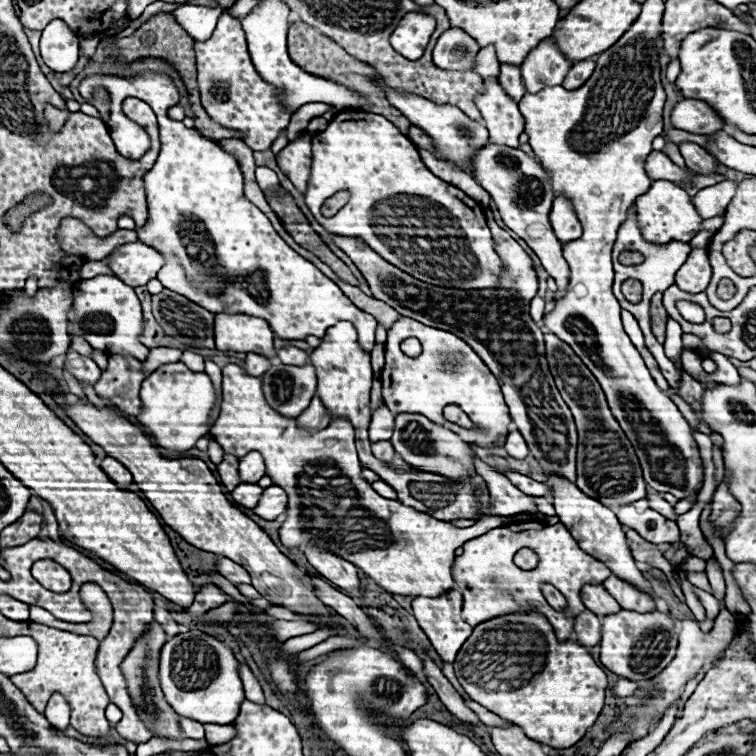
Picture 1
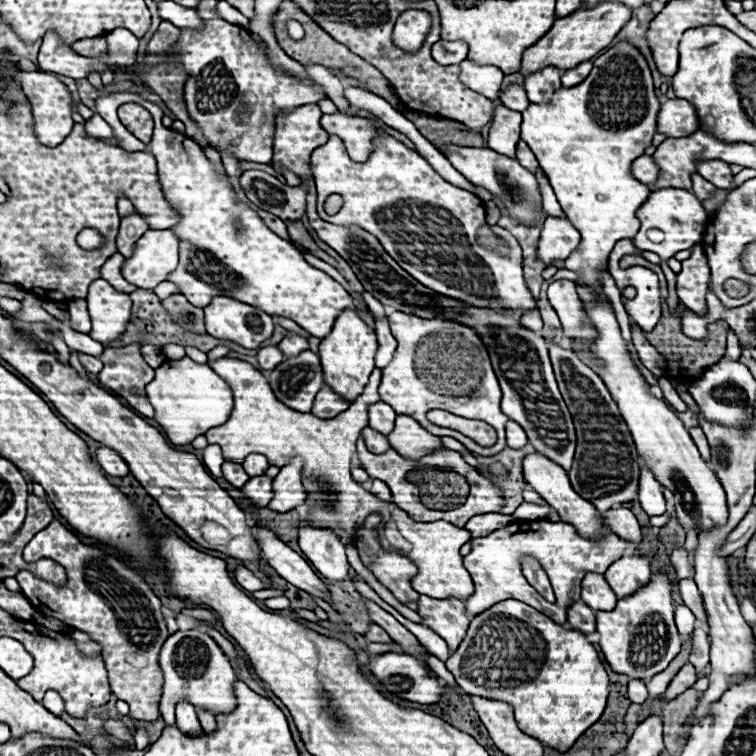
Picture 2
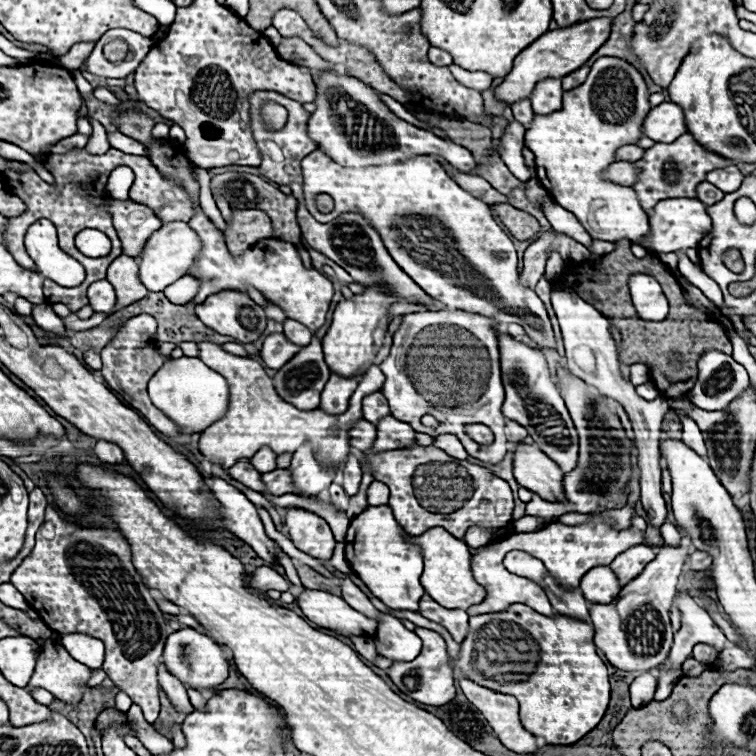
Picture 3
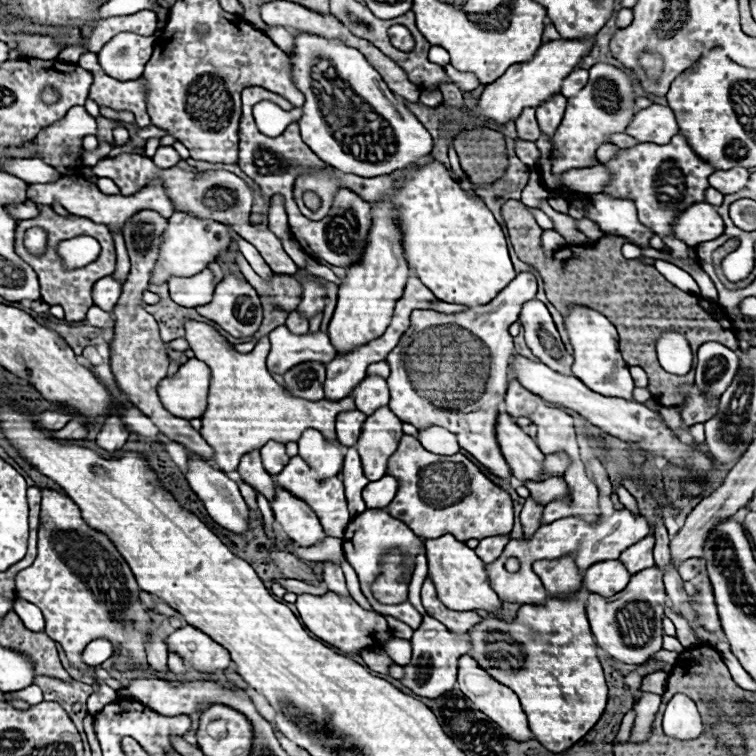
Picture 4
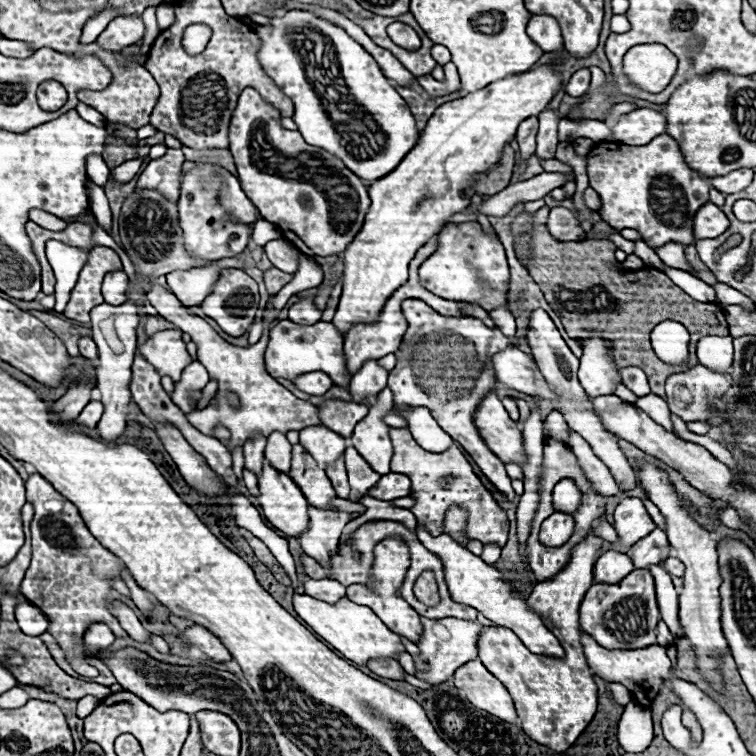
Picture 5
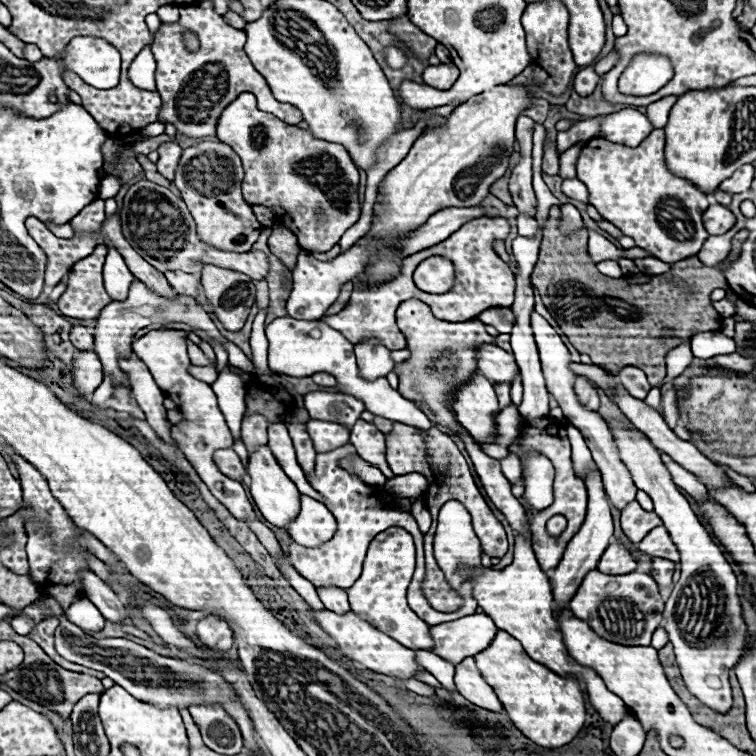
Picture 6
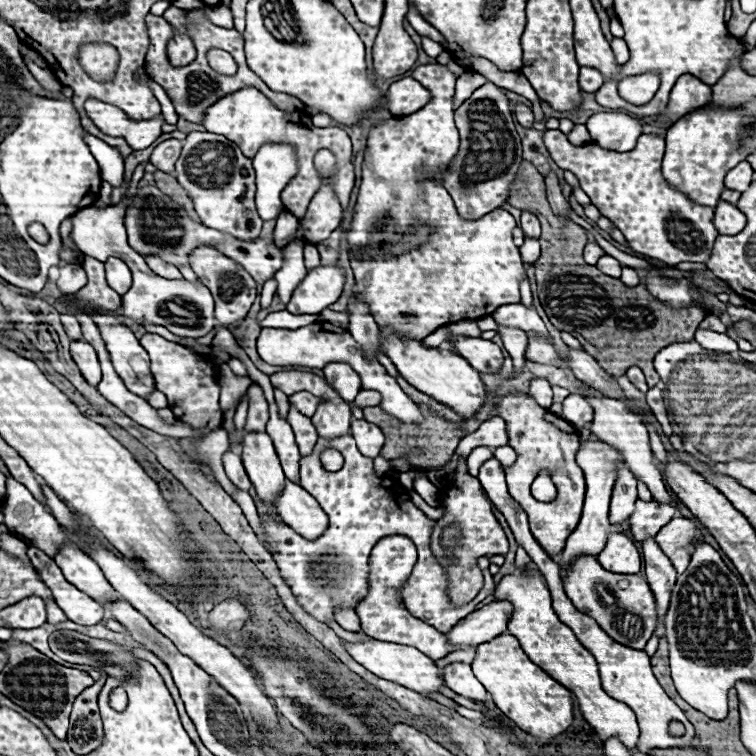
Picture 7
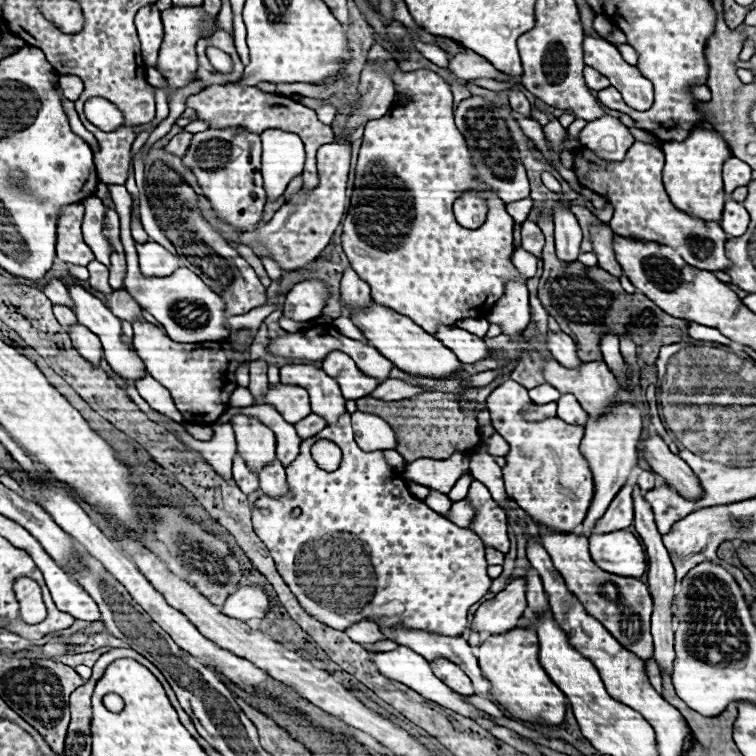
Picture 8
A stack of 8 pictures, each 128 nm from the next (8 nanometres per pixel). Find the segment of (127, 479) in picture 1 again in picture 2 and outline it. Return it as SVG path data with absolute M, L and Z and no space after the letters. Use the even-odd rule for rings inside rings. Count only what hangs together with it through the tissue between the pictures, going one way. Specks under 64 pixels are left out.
M100 448L100 450L96 452L96 460L98 460L98 464L102 466L102 470L104 470L106 474L110 474L110 476L124 478L124 476L130 472L128 466L126 466L126 462L124 462L114 450L110 450L110 448Z

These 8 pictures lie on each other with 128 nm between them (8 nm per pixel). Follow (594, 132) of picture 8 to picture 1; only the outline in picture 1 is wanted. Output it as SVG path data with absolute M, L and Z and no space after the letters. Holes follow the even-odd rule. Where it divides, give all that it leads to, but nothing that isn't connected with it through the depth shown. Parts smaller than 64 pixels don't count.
M680 100L672 110L672 124L692 134L714 134L724 130L724 118L702 100Z

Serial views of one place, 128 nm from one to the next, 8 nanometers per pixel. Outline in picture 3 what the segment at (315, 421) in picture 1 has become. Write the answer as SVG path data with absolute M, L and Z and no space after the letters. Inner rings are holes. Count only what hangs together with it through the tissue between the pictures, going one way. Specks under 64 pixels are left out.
M336 374L330 376L322 394L320 394L320 410L328 414L342 414L348 408L348 398L352 390L356 390L358 378L340 378Z

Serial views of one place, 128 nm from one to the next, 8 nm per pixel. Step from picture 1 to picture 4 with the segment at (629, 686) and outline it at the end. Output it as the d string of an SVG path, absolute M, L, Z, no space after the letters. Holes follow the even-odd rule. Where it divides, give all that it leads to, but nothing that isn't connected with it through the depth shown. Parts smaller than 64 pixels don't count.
M654 672L654 674L648 674L644 680L642 680L642 686L638 690L638 698L642 694L660 694L660 690L666 688L666 680L668 680L668 674L666 672Z

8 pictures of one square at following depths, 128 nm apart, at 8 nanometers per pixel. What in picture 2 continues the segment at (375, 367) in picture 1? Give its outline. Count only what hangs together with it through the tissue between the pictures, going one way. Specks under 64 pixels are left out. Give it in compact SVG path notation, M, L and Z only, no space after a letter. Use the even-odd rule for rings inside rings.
M376 320L376 338L378 338L378 352L376 352L376 368L384 368L390 360L392 354L398 346L398 342L394 340L394 336L390 334L388 328L388 320Z

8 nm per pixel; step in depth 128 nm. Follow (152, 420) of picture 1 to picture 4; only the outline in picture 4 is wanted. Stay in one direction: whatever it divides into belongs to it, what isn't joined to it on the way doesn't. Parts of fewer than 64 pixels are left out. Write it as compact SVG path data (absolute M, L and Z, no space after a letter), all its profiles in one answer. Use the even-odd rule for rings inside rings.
M190 358L178 372L158 384L158 396L164 407L174 416L187 420L202 418L208 406L210 368Z

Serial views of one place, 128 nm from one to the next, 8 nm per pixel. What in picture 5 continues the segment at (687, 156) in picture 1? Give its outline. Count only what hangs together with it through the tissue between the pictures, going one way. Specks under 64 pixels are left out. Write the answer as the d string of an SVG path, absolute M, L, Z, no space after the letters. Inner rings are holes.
M742 168L742 170L734 170L728 176L716 176L712 178L712 186L716 190L720 190L722 194L736 194L740 190L744 190L746 186L750 186L754 172L750 168Z

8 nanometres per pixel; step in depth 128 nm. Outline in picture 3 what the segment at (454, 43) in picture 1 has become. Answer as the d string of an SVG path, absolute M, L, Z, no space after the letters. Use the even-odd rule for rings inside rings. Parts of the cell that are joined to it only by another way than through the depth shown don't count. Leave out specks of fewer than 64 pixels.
M432 46L430 48L430 62L436 64L436 66L450 66L450 64L454 64L454 58L452 58L450 52Z

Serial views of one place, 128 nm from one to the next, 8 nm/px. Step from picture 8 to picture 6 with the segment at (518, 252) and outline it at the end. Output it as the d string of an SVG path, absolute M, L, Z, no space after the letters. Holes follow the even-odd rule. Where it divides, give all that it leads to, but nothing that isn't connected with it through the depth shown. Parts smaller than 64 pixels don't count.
M518 214L516 224L518 224L518 230L522 230L522 232L530 232L530 236L536 234L538 224L536 224L536 220L534 220L530 214Z

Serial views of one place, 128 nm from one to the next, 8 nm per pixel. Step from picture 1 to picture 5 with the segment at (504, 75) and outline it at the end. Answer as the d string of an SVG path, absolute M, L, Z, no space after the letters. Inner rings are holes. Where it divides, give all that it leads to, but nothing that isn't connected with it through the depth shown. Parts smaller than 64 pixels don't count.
M536 116L522 120L518 126L516 142L520 144L520 152L522 152L524 160L536 152L536 132L538 132L538 118Z

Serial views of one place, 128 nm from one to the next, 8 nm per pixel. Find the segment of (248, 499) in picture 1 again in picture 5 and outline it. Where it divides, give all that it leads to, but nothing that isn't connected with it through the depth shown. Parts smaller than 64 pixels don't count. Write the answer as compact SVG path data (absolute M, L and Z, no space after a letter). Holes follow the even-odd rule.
M300 444L292 448L292 468L288 476L296 480L296 486L300 486L310 506L320 506L320 510L336 510L332 506L332 500L338 496L326 472L316 466L314 458Z

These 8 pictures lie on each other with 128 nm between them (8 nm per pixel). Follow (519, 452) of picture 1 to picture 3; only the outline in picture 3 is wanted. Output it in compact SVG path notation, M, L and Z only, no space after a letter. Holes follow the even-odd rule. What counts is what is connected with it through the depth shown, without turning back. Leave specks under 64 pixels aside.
M506 420L506 434L508 434L510 442L520 442L520 440L524 440L528 436L528 432L520 424L516 424L512 420Z

